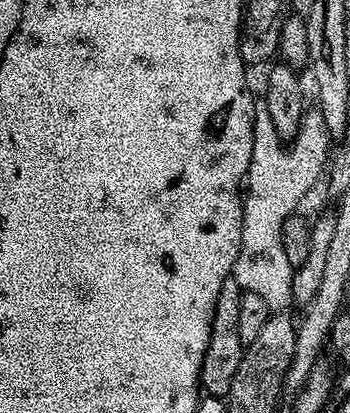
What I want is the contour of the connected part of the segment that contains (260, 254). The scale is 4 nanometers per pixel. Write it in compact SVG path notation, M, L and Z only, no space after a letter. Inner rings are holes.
M264 109L255 110L252 161L244 180L240 253L236 257L232 278L243 291L257 293L271 312L285 312L286 306L294 303L292 281L295 267L288 263L284 253L282 226L286 218L299 210L298 202L313 189L314 182L323 178L331 151L332 140L318 109L307 110L297 135L286 146L280 142L269 113Z

